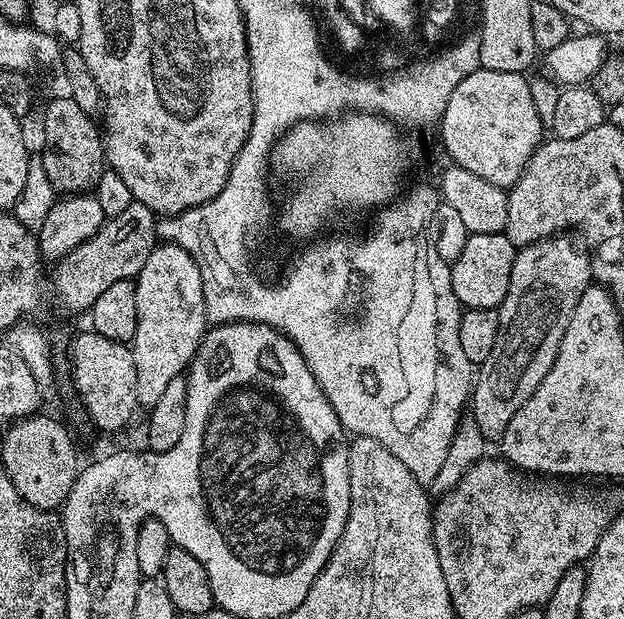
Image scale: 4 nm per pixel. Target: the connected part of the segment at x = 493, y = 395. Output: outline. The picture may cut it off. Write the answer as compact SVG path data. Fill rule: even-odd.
M571 236L547 237L517 248L514 267L510 271L510 287L498 310L498 339L494 339L494 348L491 349L489 357L478 366L470 394L470 415L478 423L485 439L499 439L510 424L510 419L514 419L518 407L522 407L522 403L526 403L526 399L530 399L530 395L538 391L538 383L542 383L542 379L546 379L546 371L554 367L566 323L570 323L570 315L574 315L574 307L578 307L582 291L586 291L593 284L589 254L568 237Z

